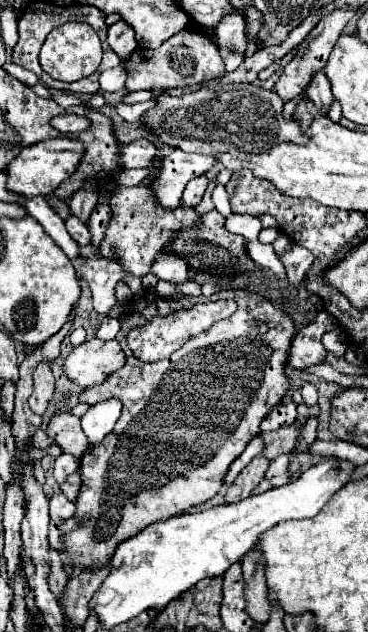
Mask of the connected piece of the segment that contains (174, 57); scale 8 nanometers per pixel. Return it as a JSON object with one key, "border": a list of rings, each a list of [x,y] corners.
{"border":[[[187,28],[163,42],[163,46],[151,48],[137,48],[131,56],[123,62],[127,70],[127,92],[151,90],[151,88],[175,88],[175,86],[189,86],[203,80],[213,80],[225,74],[225,64],[219,54],[219,46],[215,40],[201,28]]]}

